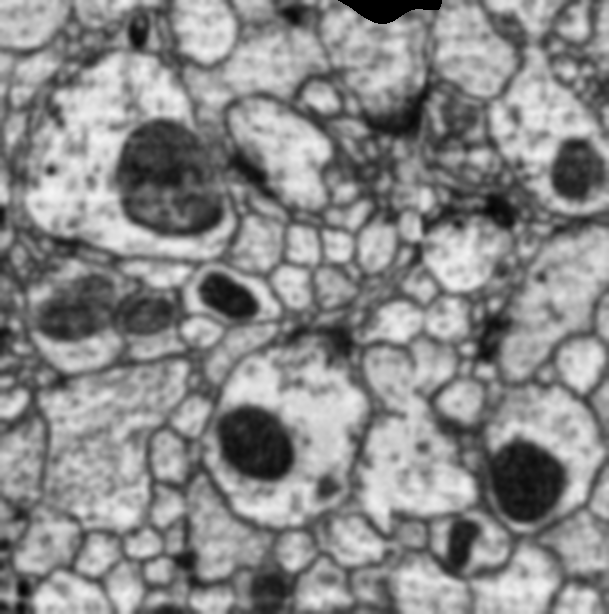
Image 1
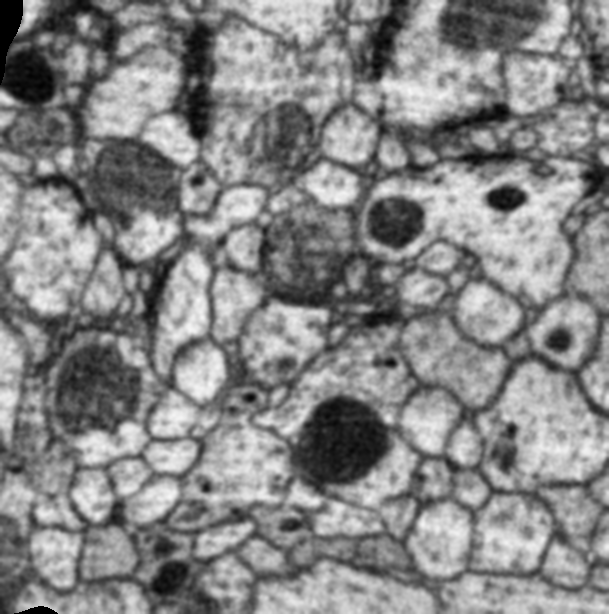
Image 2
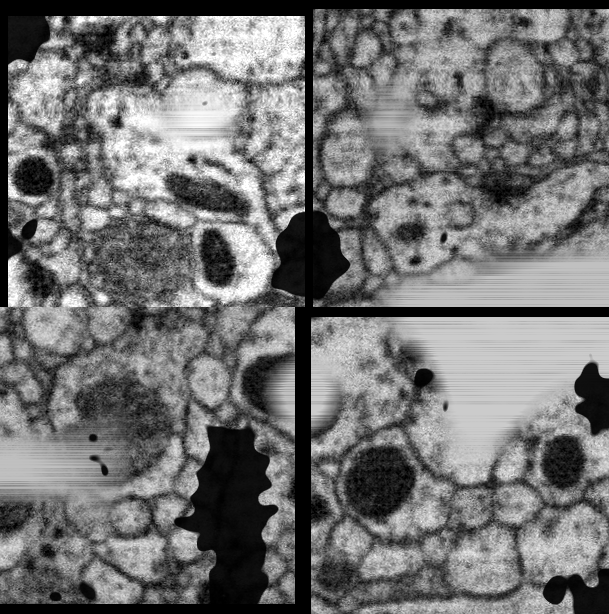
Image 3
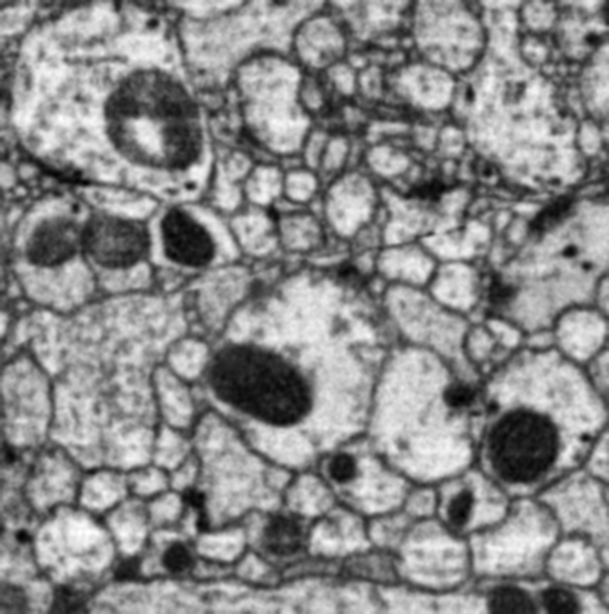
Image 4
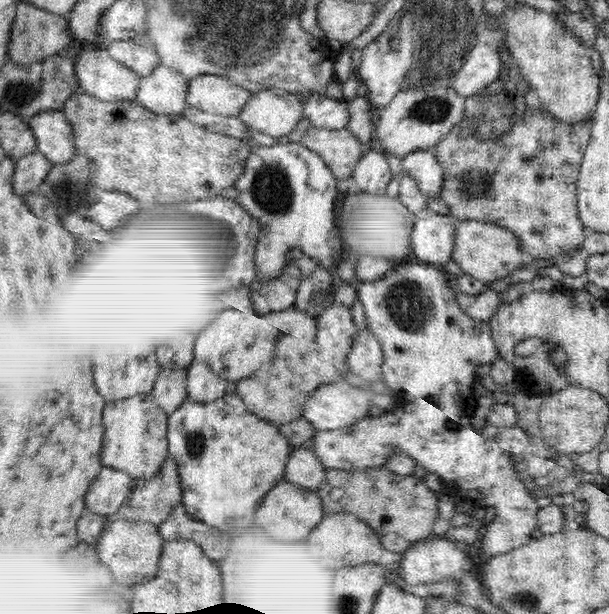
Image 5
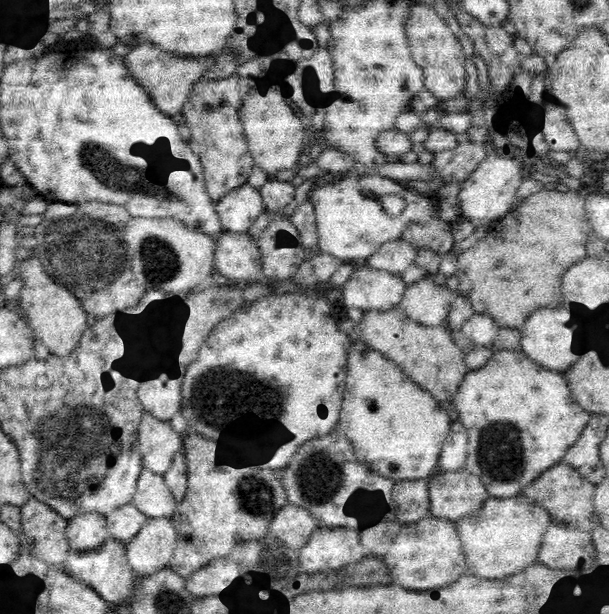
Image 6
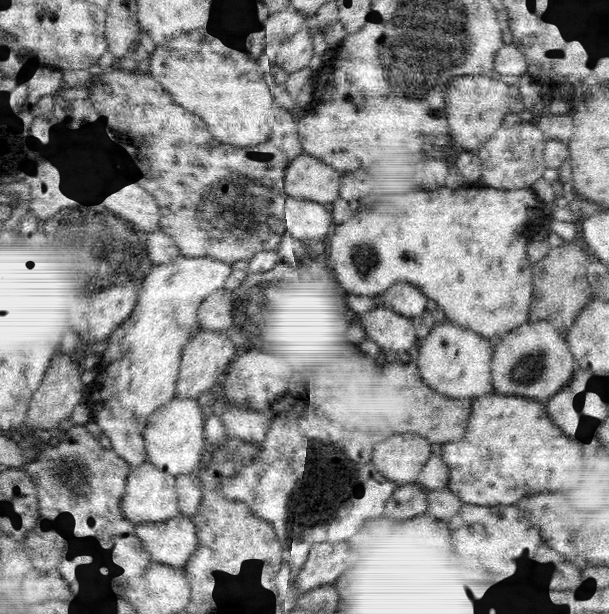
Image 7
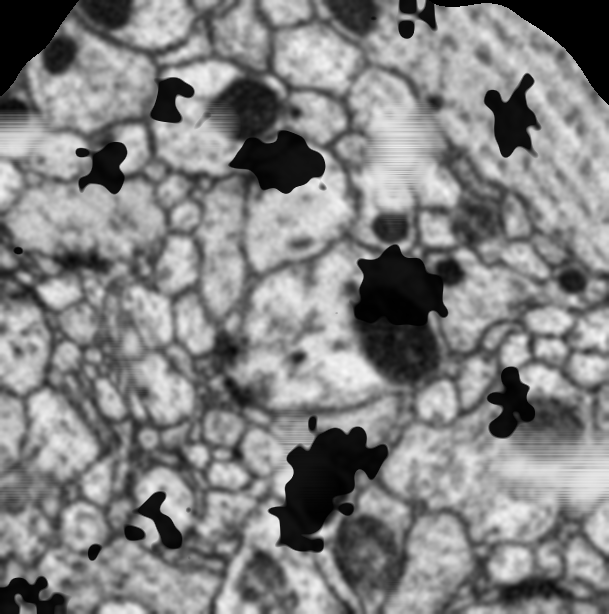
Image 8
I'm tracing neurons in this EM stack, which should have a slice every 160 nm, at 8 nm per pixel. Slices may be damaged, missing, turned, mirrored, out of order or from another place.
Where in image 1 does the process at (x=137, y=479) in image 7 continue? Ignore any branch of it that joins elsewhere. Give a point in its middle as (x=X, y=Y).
(x=167, y=455)

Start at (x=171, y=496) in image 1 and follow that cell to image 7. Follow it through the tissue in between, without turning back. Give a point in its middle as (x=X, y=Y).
(x=171, y=545)

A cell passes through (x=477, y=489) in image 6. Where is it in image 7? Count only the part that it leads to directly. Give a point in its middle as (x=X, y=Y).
(x=443, y=504)

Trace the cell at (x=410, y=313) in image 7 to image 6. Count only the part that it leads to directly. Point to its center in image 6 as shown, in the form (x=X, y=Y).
(x=397, y=255)

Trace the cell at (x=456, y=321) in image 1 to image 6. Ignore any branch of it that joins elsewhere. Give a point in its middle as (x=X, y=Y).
(x=428, y=304)

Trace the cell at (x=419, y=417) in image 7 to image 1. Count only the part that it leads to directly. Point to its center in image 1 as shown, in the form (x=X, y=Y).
(x=386, y=370)

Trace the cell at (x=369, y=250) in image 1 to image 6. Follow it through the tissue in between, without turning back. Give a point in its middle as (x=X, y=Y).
(x=351, y=226)

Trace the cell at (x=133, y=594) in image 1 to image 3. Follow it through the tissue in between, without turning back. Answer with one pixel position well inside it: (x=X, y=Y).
(x=144, y=558)

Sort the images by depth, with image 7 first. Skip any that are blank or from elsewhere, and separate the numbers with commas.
7, 2, 5, 3, 6, 8, 4, 1

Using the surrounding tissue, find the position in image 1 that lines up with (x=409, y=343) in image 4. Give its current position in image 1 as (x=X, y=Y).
(x=388, y=415)

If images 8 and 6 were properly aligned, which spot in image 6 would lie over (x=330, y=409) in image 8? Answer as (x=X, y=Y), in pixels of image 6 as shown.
(x=222, y=313)

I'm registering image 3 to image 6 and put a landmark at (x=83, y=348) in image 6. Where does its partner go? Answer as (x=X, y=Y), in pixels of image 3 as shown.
(x=128, y=325)

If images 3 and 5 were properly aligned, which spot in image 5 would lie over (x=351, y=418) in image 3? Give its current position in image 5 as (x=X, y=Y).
(x=262, y=227)

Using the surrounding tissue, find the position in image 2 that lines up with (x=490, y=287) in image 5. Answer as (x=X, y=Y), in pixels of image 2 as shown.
(x=378, y=122)

